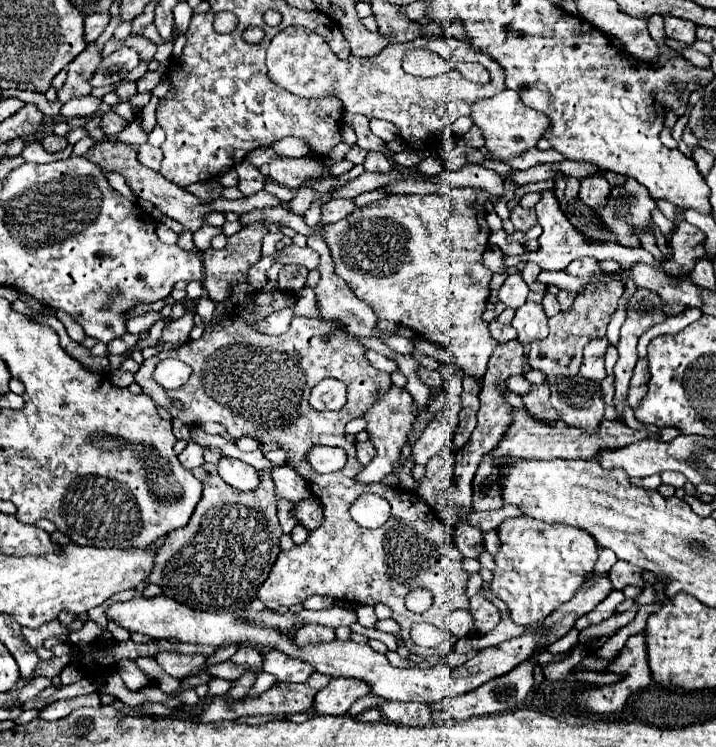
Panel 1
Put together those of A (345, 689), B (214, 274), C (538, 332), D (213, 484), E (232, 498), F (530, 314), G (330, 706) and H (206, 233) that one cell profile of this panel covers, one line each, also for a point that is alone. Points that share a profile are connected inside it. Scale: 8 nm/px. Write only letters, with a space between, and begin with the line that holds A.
A G
B
C F
D E
H

